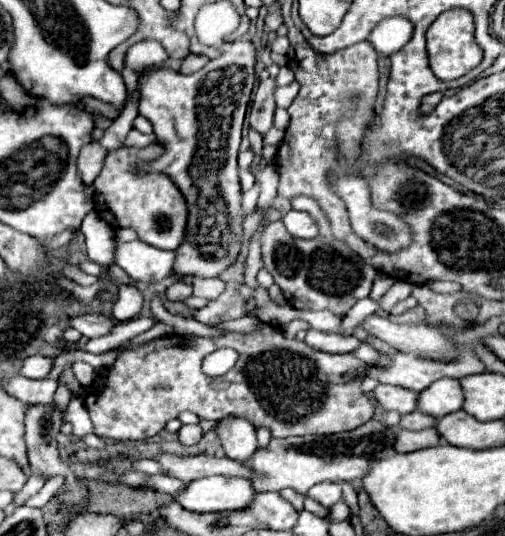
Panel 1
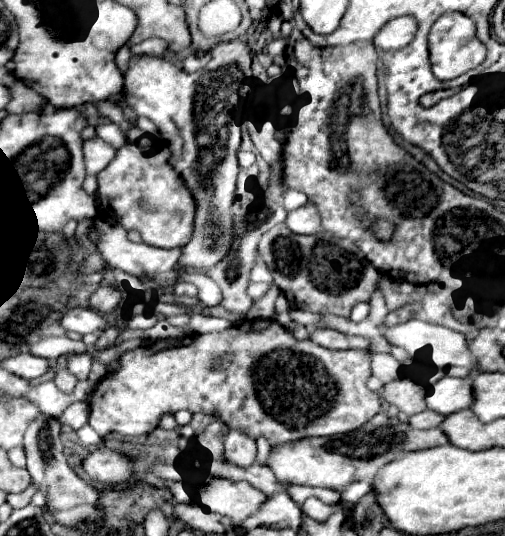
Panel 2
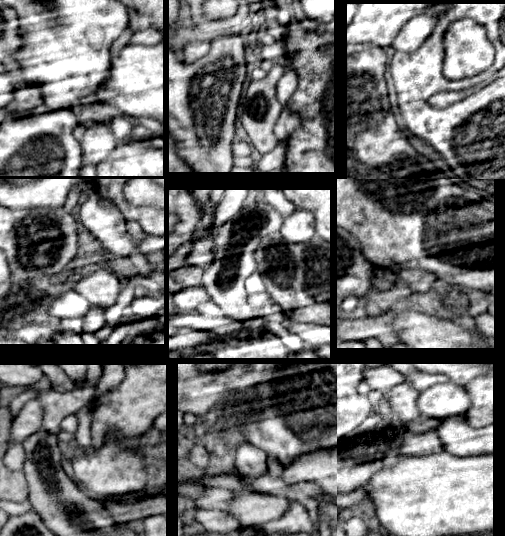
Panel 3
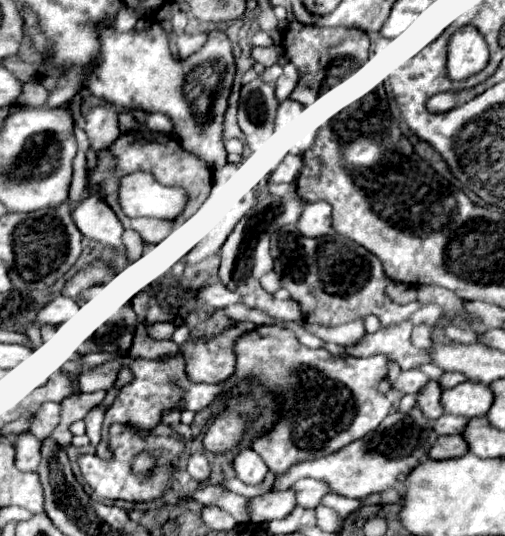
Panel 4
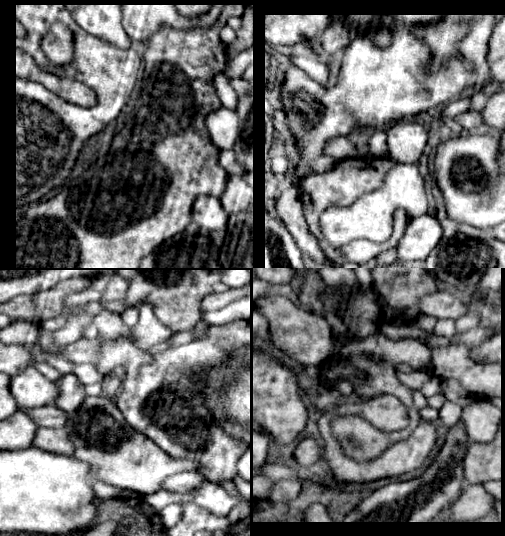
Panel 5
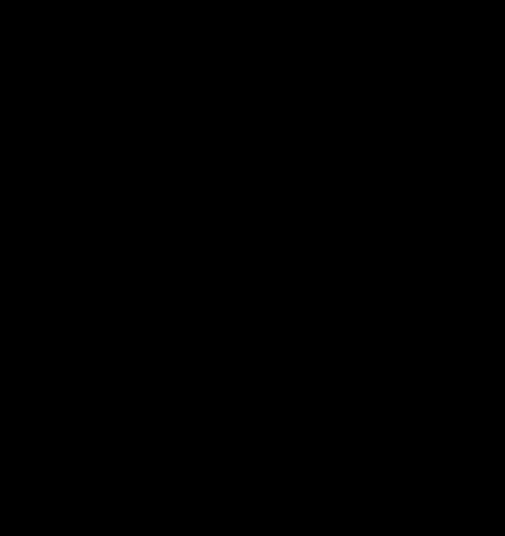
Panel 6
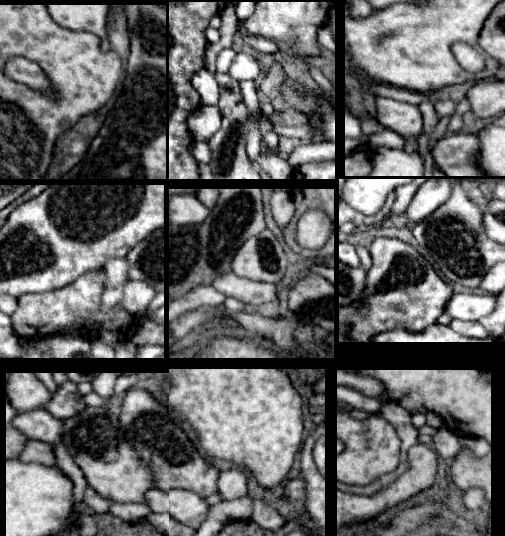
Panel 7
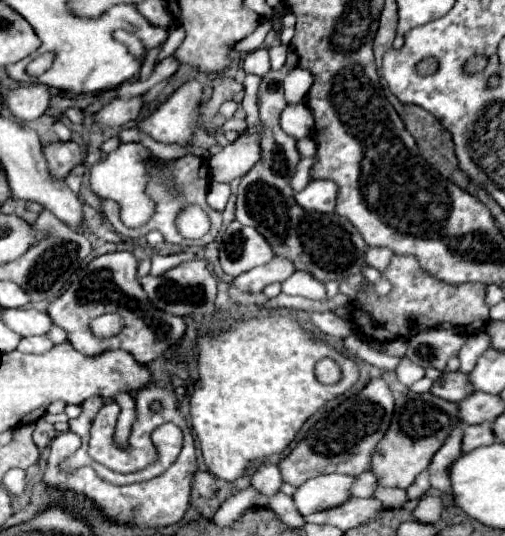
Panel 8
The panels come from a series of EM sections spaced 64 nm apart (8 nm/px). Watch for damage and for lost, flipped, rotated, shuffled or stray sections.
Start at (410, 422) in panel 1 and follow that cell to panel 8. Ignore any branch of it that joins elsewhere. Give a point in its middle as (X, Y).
(480, 408)

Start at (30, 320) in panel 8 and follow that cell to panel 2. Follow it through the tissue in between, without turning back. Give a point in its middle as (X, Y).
(79, 320)

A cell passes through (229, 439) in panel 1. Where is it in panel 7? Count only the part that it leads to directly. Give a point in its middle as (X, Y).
(232, 483)

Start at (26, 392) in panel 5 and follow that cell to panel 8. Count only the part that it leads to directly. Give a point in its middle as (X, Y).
(497, 370)

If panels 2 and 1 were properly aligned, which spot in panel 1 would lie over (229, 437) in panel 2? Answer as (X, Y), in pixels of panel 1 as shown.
(229, 437)

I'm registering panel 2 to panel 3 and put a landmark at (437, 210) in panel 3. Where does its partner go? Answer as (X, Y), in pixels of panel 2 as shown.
(449, 220)

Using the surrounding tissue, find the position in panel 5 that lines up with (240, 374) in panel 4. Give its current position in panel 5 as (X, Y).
(267, 351)

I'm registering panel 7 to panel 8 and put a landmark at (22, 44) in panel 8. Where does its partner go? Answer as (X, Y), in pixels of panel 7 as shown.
(490, 41)

